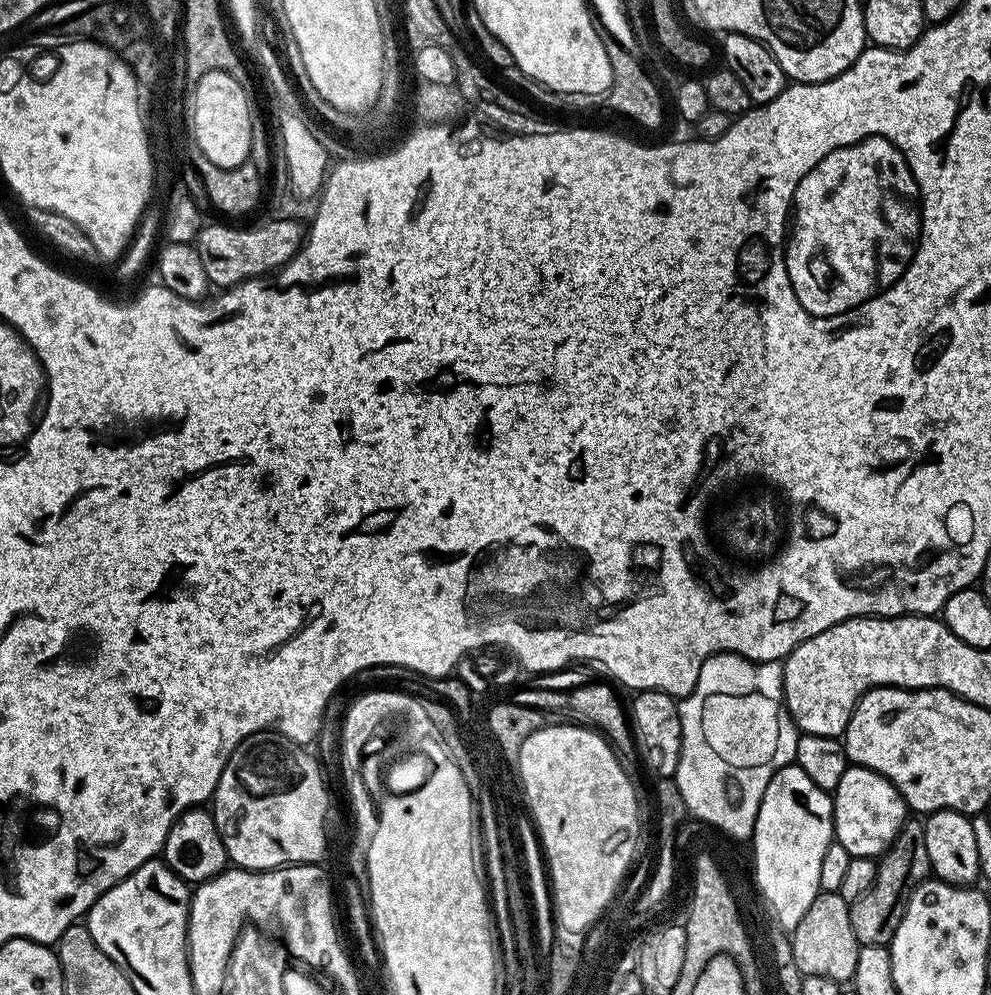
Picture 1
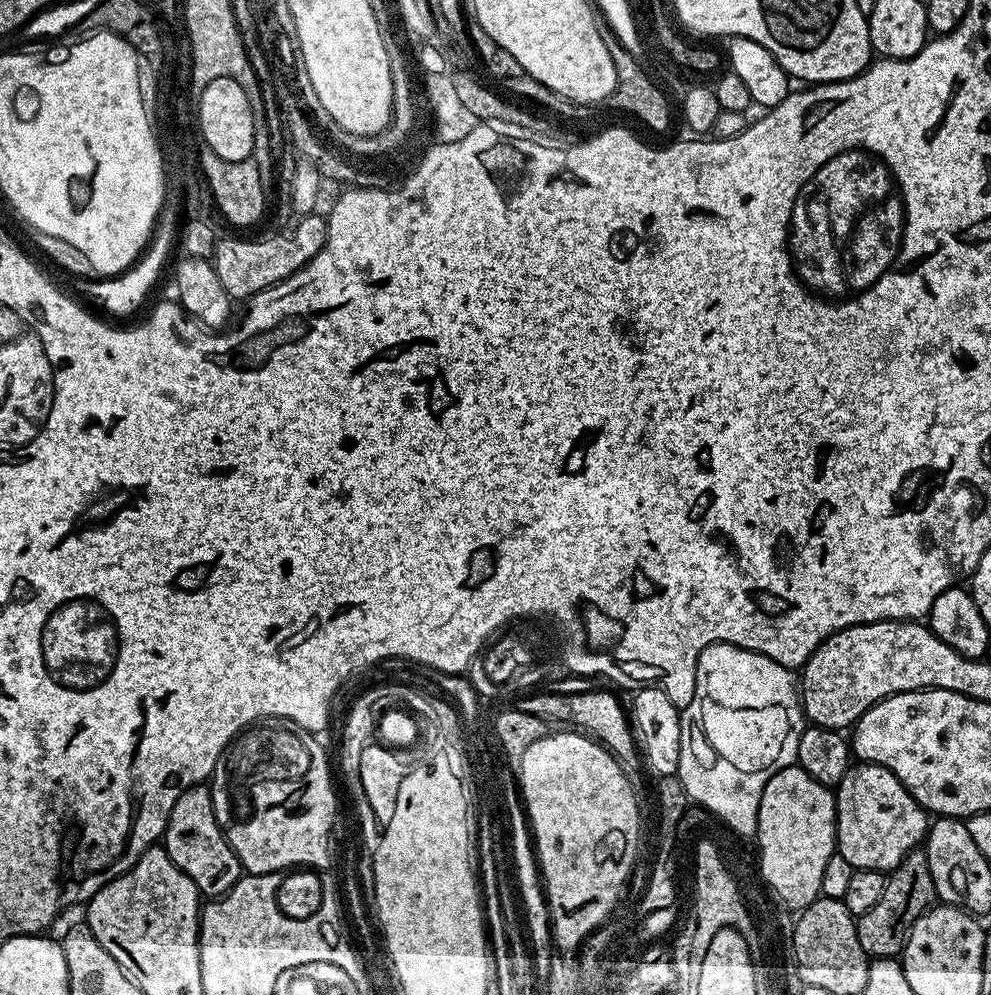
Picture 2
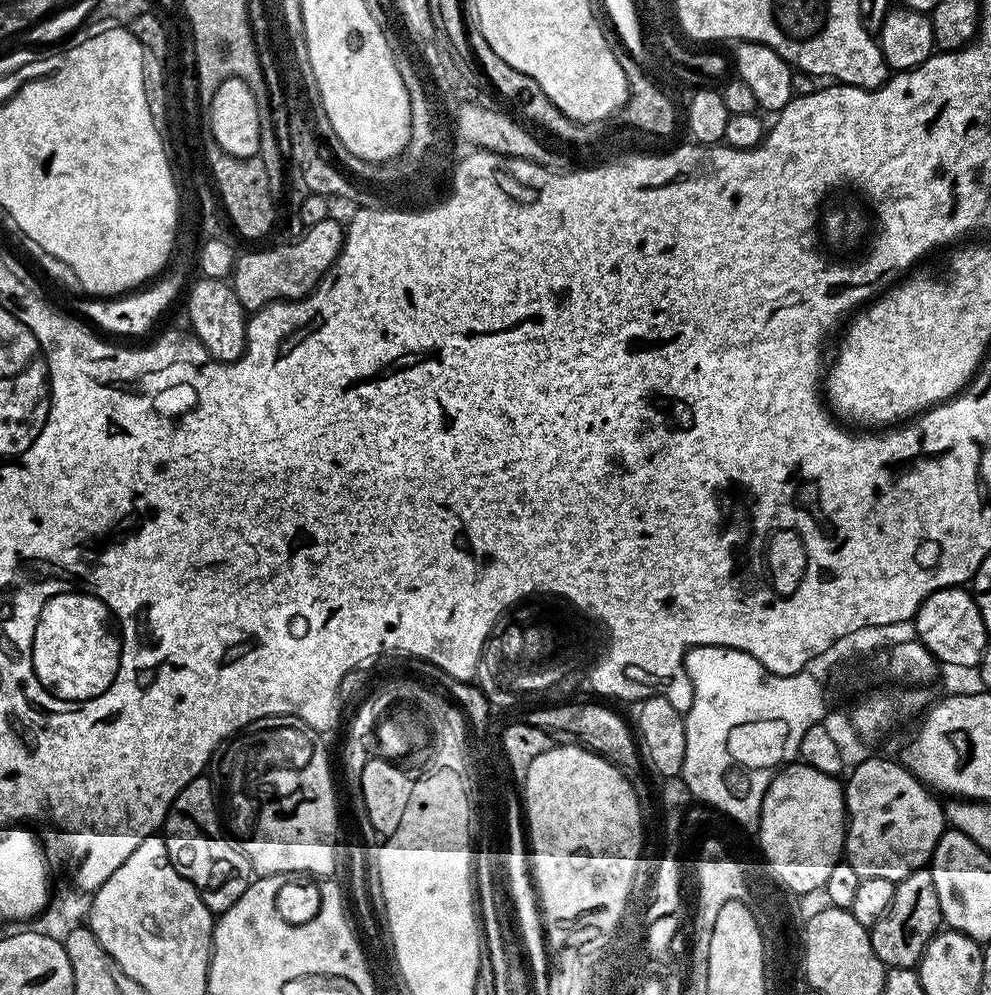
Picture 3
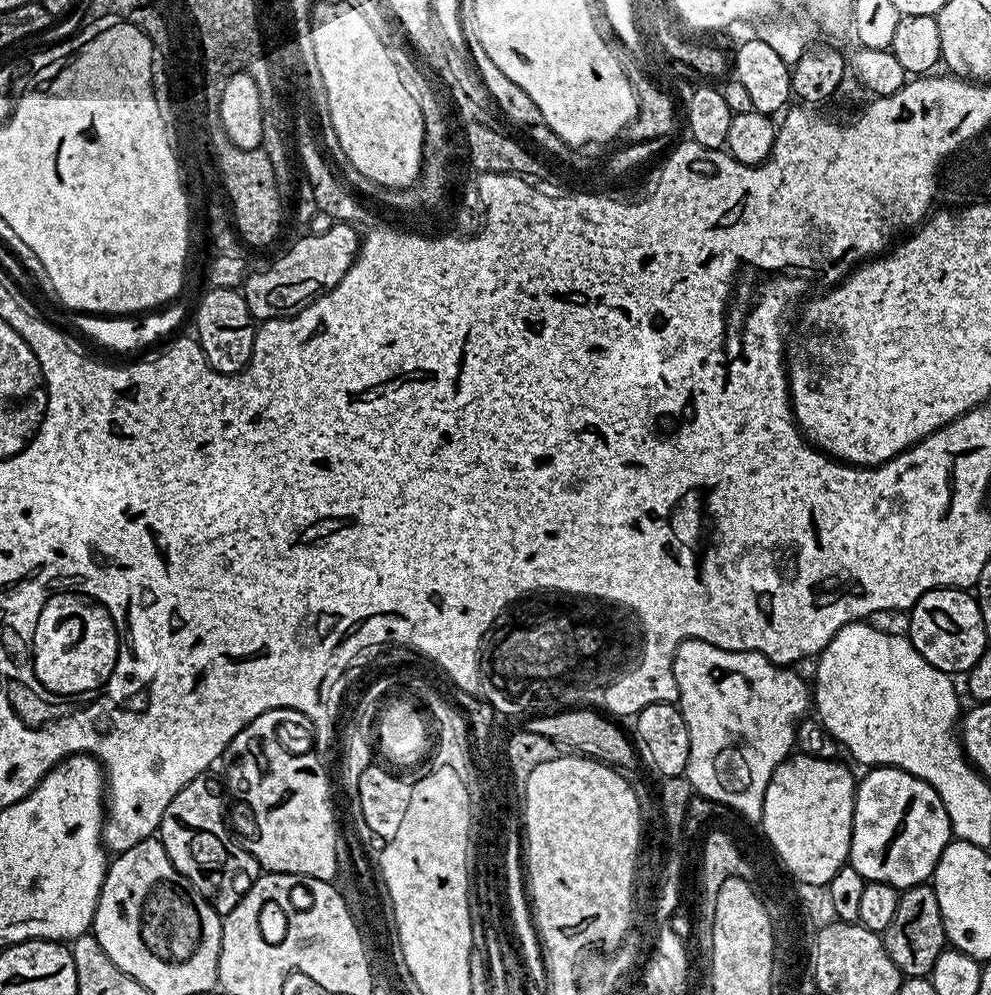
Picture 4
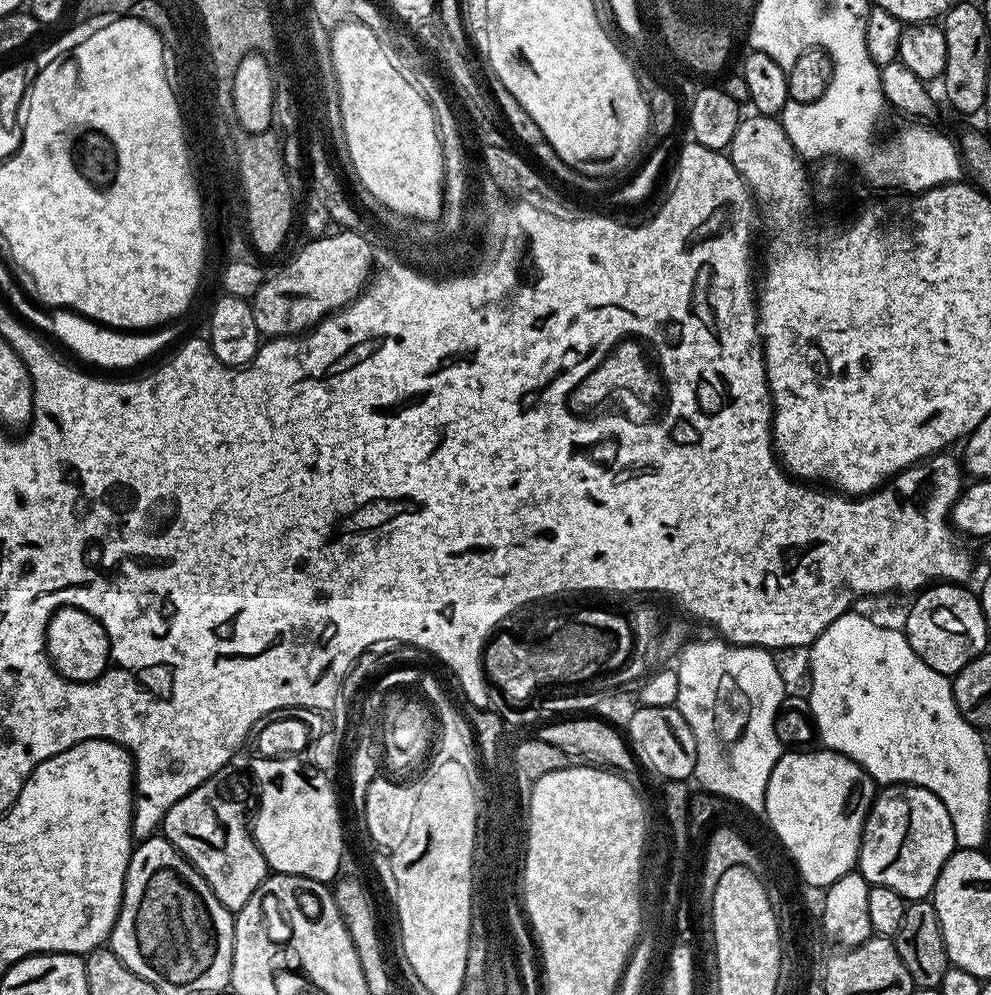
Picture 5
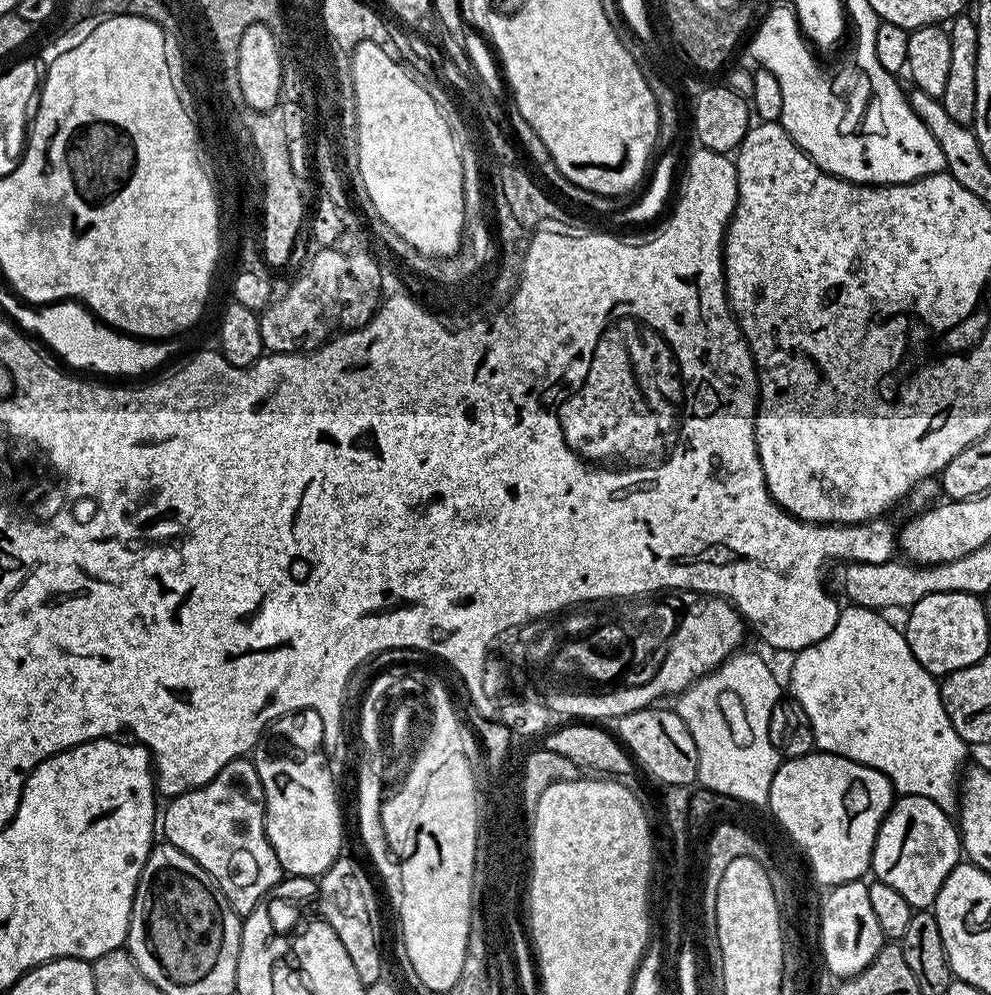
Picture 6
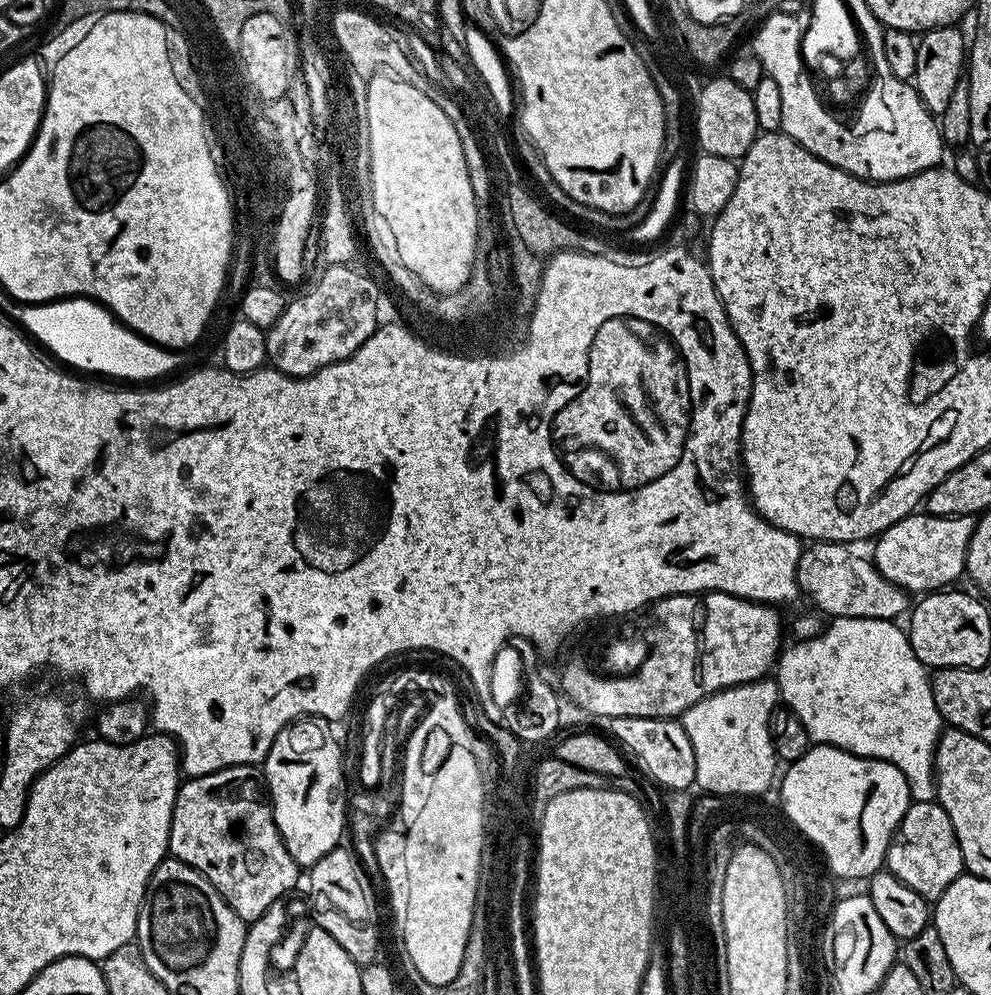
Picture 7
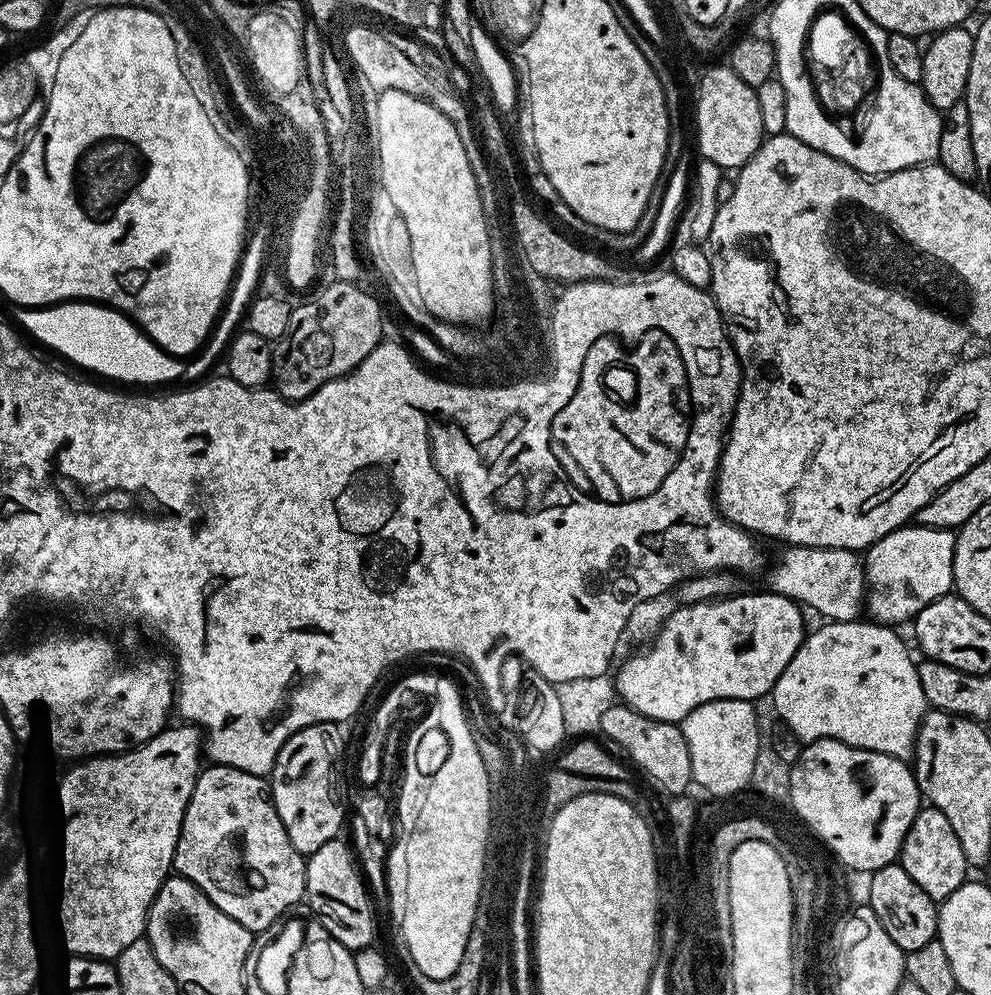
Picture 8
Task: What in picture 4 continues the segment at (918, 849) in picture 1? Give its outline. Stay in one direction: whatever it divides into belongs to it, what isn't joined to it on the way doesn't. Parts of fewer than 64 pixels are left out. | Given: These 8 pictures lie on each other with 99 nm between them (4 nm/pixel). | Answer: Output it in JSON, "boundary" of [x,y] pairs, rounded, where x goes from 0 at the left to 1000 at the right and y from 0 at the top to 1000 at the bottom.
{"boundary":[[[939,887],[923,888],[909,895],[906,919],[902,919],[902,927],[898,927],[890,940],[894,959],[898,959],[902,971],[906,971],[909,982],[939,982],[942,967],[947,967],[947,959],[955,952],[951,915],[947,915],[947,903]]]}

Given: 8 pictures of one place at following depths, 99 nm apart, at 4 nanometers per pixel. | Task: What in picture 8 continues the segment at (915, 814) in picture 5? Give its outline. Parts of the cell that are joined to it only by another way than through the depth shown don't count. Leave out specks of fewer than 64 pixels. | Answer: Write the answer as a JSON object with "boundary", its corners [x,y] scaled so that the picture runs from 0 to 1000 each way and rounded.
{"boundary":[[[939,810],[929,811],[924,817],[908,852],[906,867],[914,874],[914,878],[918,878],[918,882],[922,882],[922,886],[926,886],[926,890],[930,890],[930,894],[934,894],[937,903],[946,907],[952,907],[959,898],[963,898],[963,894],[967,894],[967,890],[974,888],[976,880],[973,879],[979,875],[977,864],[967,846],[967,838],[963,838],[963,830],[959,830],[951,814]]]}

